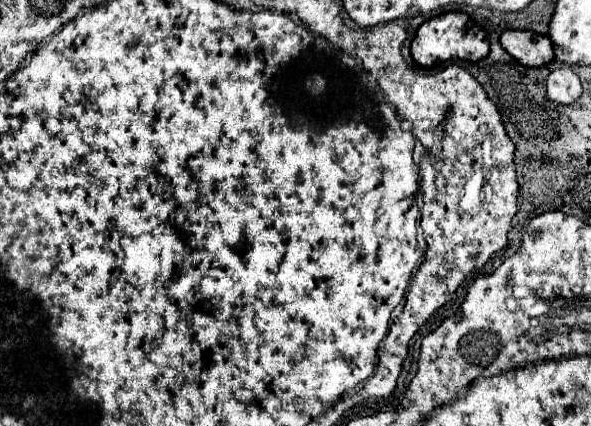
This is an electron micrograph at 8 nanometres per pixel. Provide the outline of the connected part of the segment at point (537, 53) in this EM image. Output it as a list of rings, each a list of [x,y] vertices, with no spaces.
[[[504,31],[500,43],[526,67],[542,67],[554,59],[552,41],[534,31]]]

